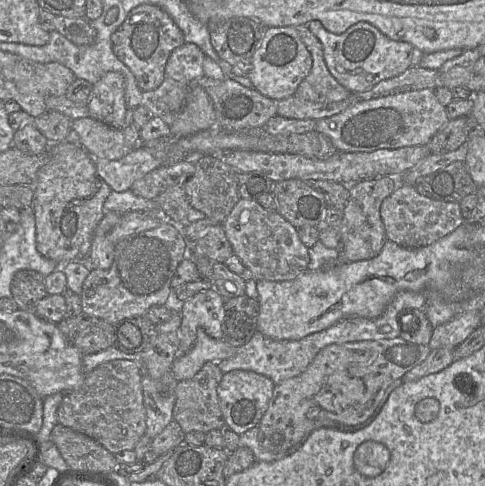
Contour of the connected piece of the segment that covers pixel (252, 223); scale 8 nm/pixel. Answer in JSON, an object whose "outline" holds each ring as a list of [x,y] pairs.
{"outline":[[[240,198],[222,223],[233,253],[253,274],[256,280],[288,281],[308,270],[309,248],[300,240],[297,229],[277,210],[262,207],[257,200]]]}

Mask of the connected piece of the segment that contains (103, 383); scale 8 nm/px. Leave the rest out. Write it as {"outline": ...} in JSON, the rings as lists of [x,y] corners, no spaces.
{"outline":[[[118,359],[99,365],[85,374],[80,388],[64,396],[57,410],[58,424],[92,438],[112,454],[133,450],[146,433],[141,379],[137,361]]]}

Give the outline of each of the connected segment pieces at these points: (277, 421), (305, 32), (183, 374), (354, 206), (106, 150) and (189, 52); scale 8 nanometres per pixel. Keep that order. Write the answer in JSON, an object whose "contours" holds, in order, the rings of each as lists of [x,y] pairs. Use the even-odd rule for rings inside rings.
{"contours":[[[[402,338],[330,344],[320,350],[301,374],[274,386],[268,408],[261,418],[259,440],[271,452],[286,452],[299,447],[316,429],[330,427],[354,431],[367,425],[377,415],[376,409],[386,389],[427,358],[429,345],[413,344]]],[[[306,25],[293,26],[312,57],[312,68],[300,82],[294,95],[311,102],[332,103],[347,98],[351,92],[342,86],[329,72],[323,56],[321,42]]],[[[199,327],[194,345],[189,351],[177,355],[171,372],[178,382],[191,379],[207,362],[218,363],[230,358],[237,349],[222,339],[210,337],[202,327]]],[[[389,175],[363,179],[349,185],[349,198],[339,228],[341,260],[355,262],[377,256],[388,241],[380,215],[382,201],[398,186],[398,177]]],[[[91,117],[73,120],[72,129],[80,146],[95,160],[118,160],[127,153],[122,129],[113,128]]],[[[184,43],[170,54],[165,66],[166,78],[187,85],[196,83],[204,75],[205,57],[203,51],[196,44]]]]}

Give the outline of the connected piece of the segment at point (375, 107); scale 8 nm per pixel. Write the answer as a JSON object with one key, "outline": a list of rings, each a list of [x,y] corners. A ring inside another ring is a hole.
{"outline":[[[434,89],[415,90],[363,100],[317,121],[315,130],[326,135],[339,152],[372,152],[427,145],[450,118]]]}

